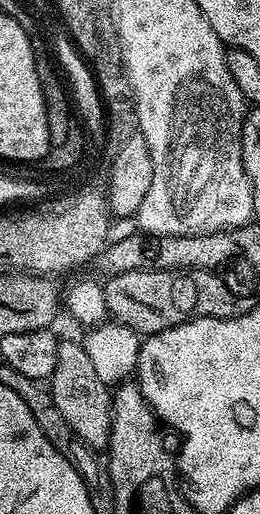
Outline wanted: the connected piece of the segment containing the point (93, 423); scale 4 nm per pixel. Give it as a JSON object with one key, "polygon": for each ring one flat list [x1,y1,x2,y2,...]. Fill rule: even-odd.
{"polygon":[[79,340,60,341,56,369,50,378,50,392,54,407,66,418,66,423,94,451,107,450,108,440,112,434,112,393,109,382,103,381,94,371,94,362,86,355]]}

